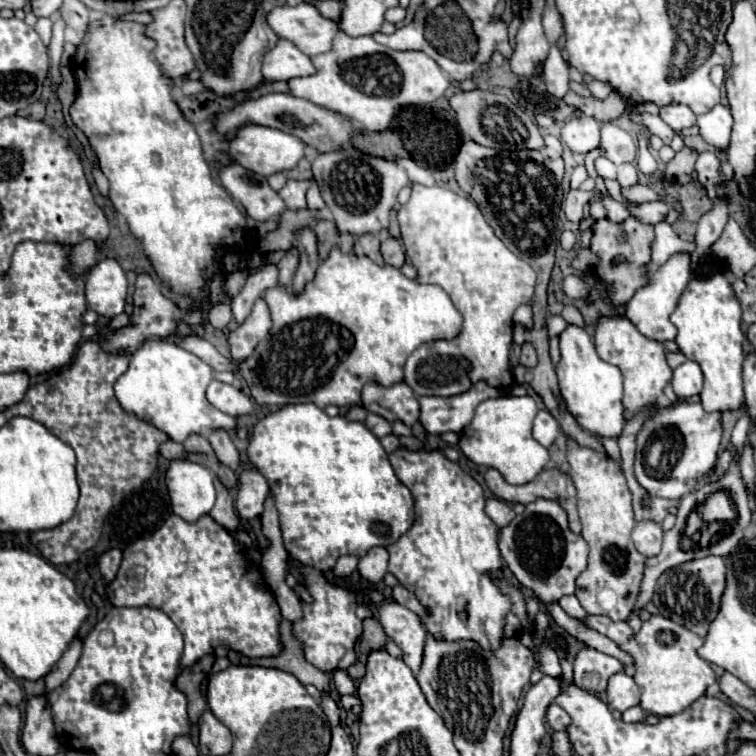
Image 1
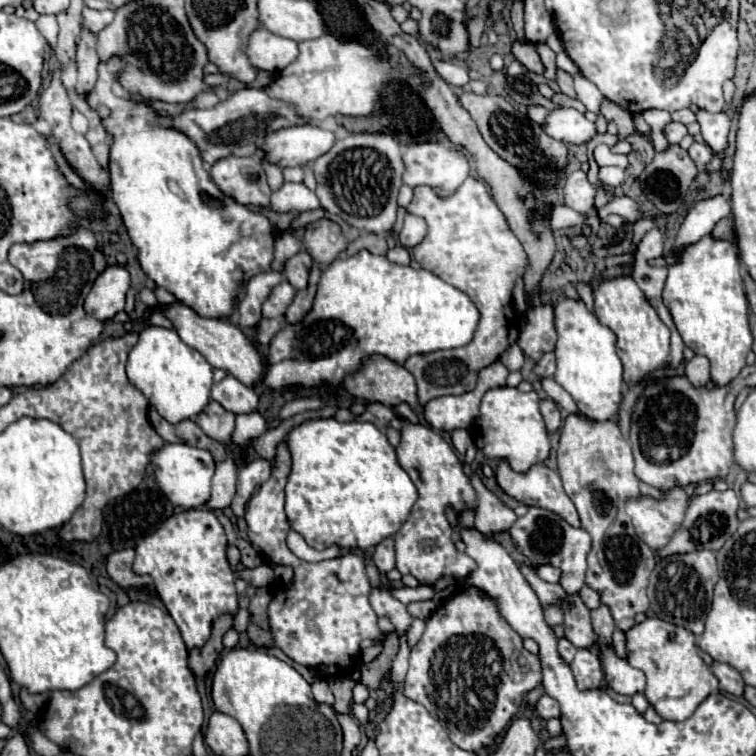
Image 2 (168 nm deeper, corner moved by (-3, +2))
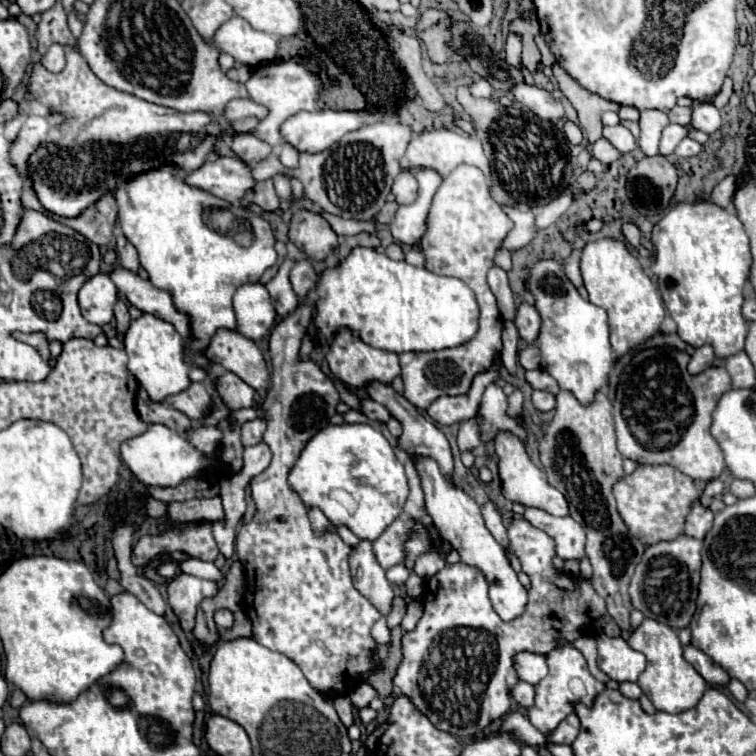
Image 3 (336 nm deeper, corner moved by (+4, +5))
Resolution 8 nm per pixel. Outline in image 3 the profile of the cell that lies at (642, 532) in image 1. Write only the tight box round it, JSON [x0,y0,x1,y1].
[614,464,700,546]

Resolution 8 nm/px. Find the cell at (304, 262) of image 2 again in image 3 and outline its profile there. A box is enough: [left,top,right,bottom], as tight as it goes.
[290,260,318,298]

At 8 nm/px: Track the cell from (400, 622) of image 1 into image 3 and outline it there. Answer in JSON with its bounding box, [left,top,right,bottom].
[350,540,394,616]

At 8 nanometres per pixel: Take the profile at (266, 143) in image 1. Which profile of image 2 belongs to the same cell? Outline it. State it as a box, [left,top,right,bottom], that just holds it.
[261,125,335,167]

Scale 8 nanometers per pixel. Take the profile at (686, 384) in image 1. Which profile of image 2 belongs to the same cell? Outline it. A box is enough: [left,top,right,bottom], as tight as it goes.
[685,355,711,387]

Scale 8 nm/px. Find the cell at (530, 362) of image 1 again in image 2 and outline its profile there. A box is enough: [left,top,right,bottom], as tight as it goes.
[517,305,557,359]

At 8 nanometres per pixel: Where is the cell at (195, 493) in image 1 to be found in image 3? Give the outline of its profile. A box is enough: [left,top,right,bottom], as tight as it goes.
[122,424,212,486]

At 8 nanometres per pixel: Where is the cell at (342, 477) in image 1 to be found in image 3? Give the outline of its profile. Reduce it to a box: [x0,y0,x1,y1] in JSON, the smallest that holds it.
[288,424,408,540]

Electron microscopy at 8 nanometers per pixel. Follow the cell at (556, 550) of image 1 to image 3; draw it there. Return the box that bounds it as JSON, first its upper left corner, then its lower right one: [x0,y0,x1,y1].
[522,508,586,562]

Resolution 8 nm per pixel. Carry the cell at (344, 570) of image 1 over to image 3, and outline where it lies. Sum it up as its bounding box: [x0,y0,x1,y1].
[308,508,330,536]

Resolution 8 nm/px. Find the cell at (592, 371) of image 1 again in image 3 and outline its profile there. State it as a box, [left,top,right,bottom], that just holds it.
[528,260,616,406]

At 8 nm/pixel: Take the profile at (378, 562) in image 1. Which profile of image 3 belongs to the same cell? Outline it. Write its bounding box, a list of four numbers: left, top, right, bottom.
[372,516,414,570]

